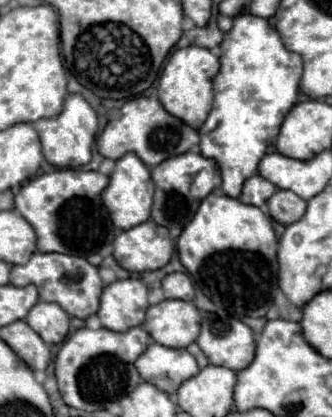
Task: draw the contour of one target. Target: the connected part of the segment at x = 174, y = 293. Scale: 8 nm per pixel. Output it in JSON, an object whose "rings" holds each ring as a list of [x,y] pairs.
{"rings":[[[171,273],[163,279],[163,293],[165,299],[181,299],[181,301],[193,301],[195,289],[191,283],[191,277],[187,273]]]}

